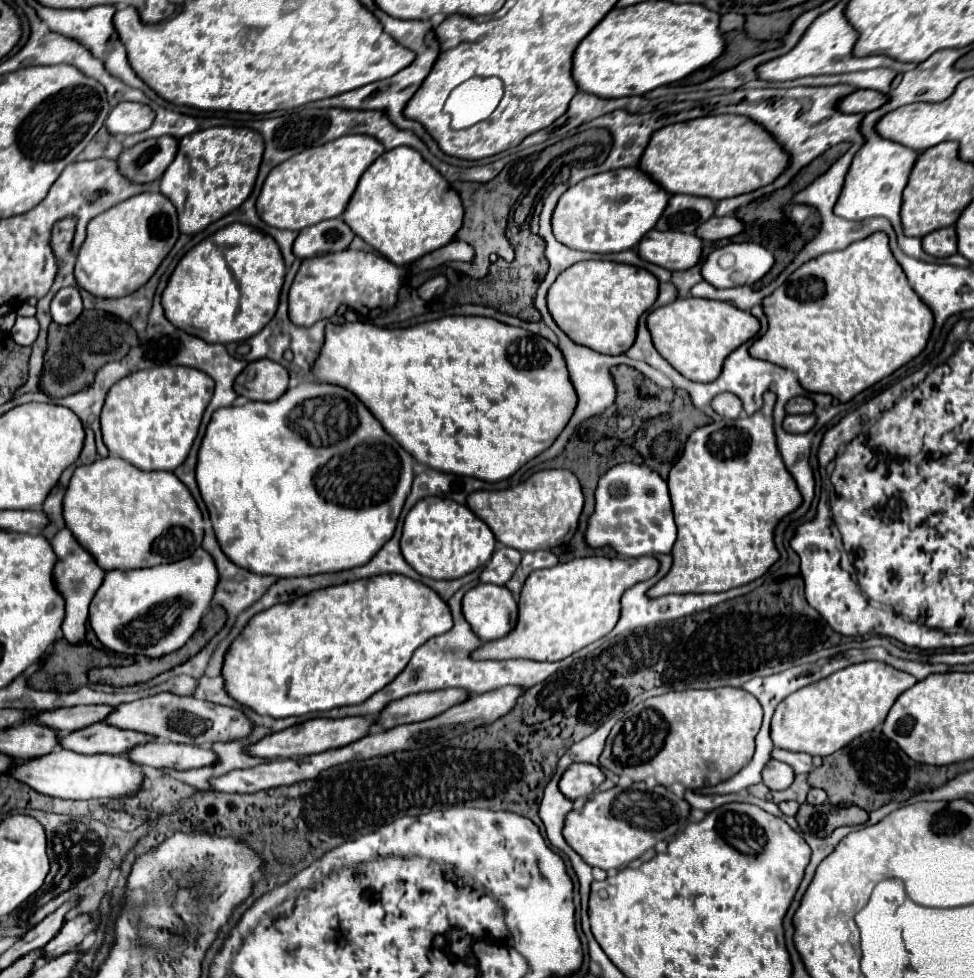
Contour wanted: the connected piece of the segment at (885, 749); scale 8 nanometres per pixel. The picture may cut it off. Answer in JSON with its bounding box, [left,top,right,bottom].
[808,730,958,812]

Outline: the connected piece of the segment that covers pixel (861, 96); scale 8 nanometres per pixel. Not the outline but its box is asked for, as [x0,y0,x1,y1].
[838,90,890,114]

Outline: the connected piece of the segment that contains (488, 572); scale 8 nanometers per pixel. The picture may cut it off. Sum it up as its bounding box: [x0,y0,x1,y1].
[480,546,522,586]

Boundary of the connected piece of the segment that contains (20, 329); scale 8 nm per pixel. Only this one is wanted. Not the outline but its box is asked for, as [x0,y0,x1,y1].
[10,318,38,346]

